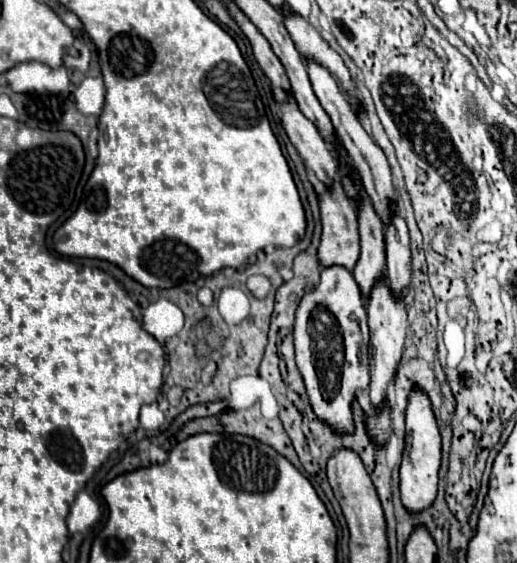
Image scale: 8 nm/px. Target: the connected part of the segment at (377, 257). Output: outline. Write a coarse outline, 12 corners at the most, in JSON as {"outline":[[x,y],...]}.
{"outline":[[369,197],[353,277],[363,301],[385,279],[385,233]]}

